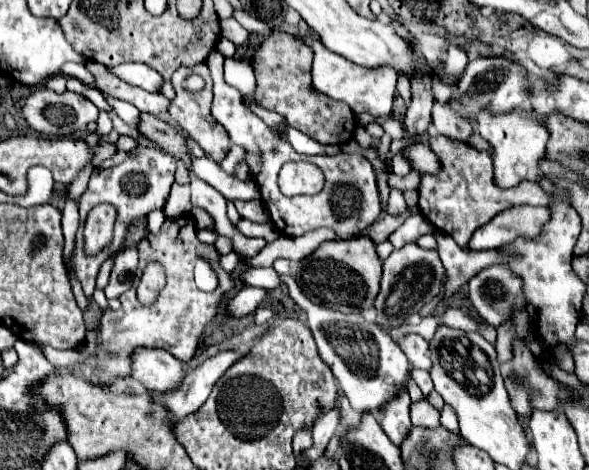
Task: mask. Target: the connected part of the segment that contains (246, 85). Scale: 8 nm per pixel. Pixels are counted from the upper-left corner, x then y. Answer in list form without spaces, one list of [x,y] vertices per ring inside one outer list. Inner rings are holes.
[[[238,58],[224,60],[224,78],[230,86],[238,88],[244,96],[250,96],[256,84],[252,66],[246,60],[238,60]]]

